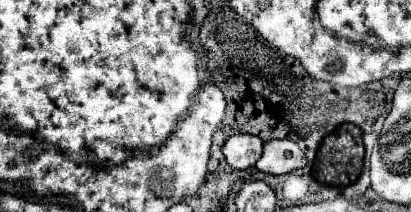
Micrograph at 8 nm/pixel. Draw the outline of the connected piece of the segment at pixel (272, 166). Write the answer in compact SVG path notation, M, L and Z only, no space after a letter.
M269 140L263 146L263 156L257 160L257 168L265 174L289 174L307 164L305 152L291 140Z

